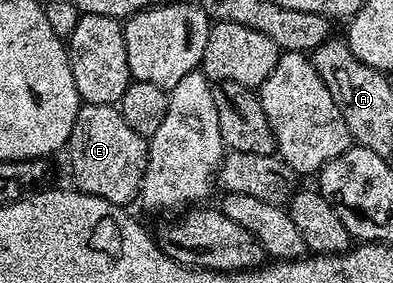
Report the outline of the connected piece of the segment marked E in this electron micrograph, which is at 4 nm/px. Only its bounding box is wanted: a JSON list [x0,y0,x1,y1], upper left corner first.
[66,103,148,206]

